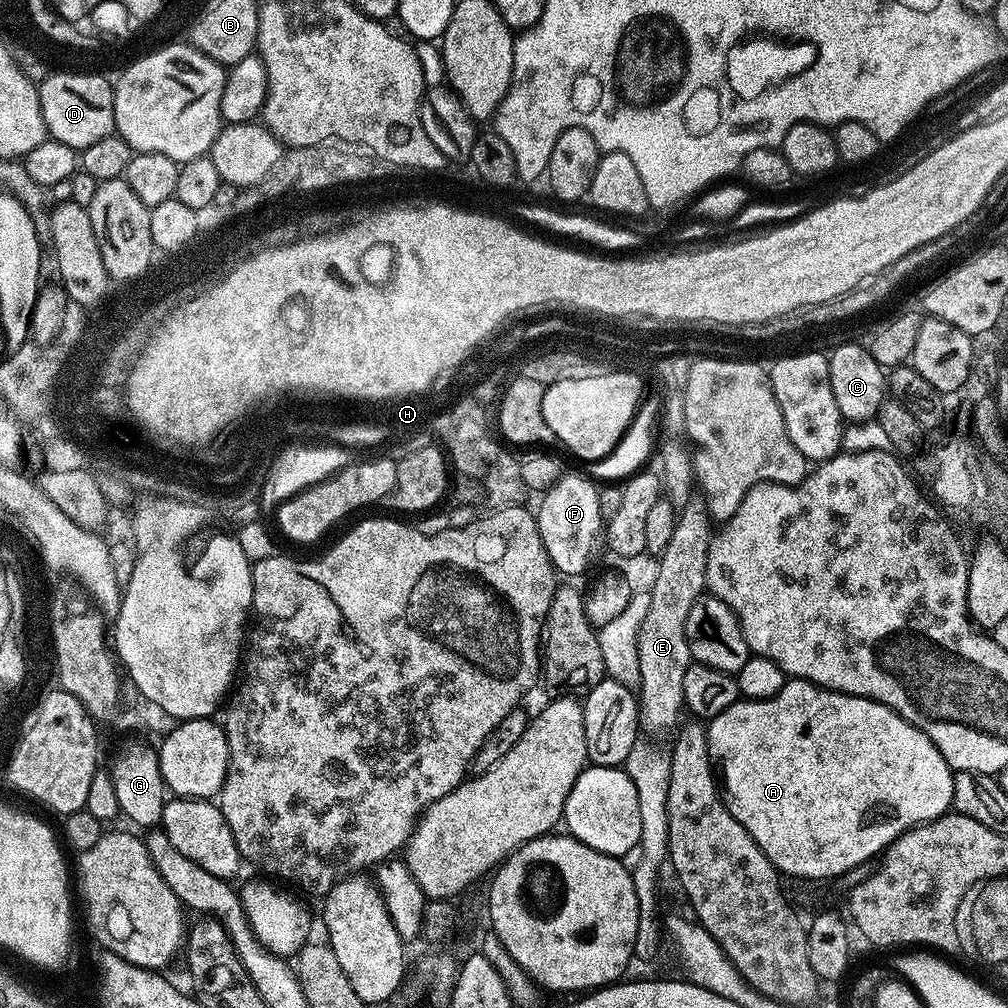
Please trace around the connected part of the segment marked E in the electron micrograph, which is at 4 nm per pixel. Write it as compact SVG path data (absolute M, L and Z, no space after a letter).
M691 502L678 512L674 538L670 538L666 550L658 558L658 578L650 591L650 606L646 610L646 618L642 618L638 634L639 727L643 731L645 728L652 736L664 736L668 731L671 733L681 723L680 712L685 711L686 670L694 663L686 642L686 618L690 618L690 606L694 606L706 588L706 562L714 535L711 526L708 510L703 503Z

